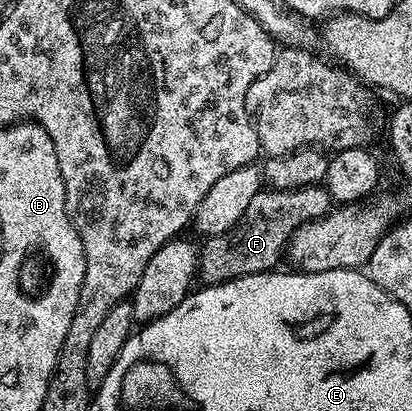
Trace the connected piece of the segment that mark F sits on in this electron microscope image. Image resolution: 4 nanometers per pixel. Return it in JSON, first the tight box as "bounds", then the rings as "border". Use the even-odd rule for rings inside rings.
{"bounds":[199,185,331,284],"border":[[[324,185],[304,186],[294,190],[274,190],[272,188],[262,188],[247,210],[243,213],[236,227],[228,234],[221,234],[217,237],[210,237],[206,246],[199,254],[199,278],[202,283],[212,284],[214,282],[230,282],[236,278],[242,278],[248,274],[263,274],[274,269],[273,266],[286,253],[289,241],[293,238],[293,233],[303,224],[313,222],[329,213],[331,209],[331,197],[328,189]]]}

